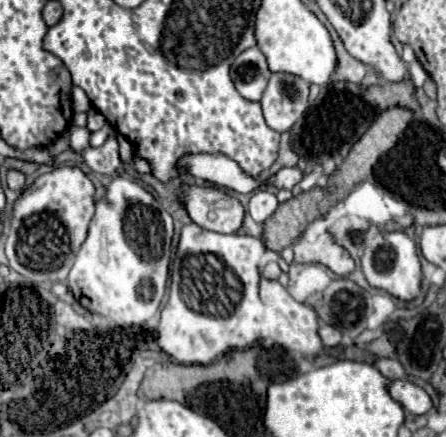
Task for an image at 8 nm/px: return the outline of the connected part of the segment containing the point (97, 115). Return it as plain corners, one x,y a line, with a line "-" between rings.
91,108
91,110
87,112
87,128
89,128
91,132
95,132
95,130
99,130
99,128
103,126
103,122
105,122
105,118
103,118
103,114
101,114
101,112
97,112
95,108

